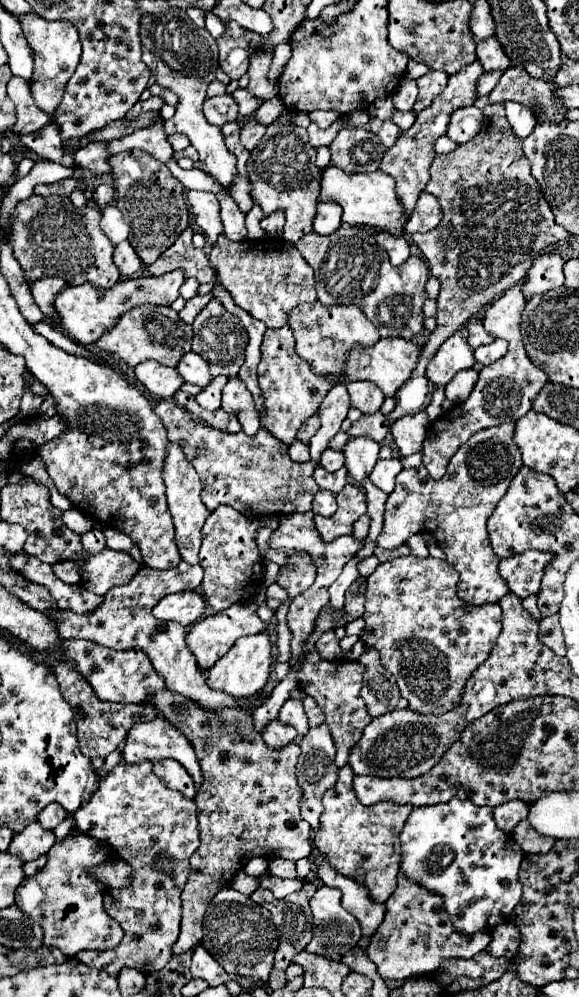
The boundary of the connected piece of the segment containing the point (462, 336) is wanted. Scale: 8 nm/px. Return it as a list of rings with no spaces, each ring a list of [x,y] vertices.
[[[458,329],[452,337],[448,337],[442,347],[438,349],[438,353],[434,355],[434,359],[428,363],[426,367],[426,377],[436,385],[436,387],[446,387],[450,383],[450,379],[462,371],[468,369],[476,363],[474,353],[468,345],[468,333],[466,329]]]

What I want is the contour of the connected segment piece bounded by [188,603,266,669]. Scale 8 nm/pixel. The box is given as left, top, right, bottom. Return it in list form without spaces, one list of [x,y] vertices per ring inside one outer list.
[[[256,603],[232,605],[224,613],[216,613],[212,617],[206,617],[206,619],[198,621],[190,629],[190,633],[188,633],[188,645],[190,645],[190,651],[196,655],[200,669],[210,669],[222,655],[226,655],[230,651],[230,647],[236,643],[236,639],[240,639],[244,635],[256,635],[256,633],[262,633],[266,629],[266,625],[258,617],[256,609],[258,609]]]

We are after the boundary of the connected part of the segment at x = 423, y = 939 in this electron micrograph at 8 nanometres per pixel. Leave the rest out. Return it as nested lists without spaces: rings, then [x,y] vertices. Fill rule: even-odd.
[[[398,873],[398,887],[394,895],[386,901],[386,917],[384,923],[372,935],[372,943],[366,949],[366,955],[376,965],[382,977],[390,979],[408,979],[422,973],[430,973],[438,969],[444,959],[462,957],[470,959],[476,953],[484,951],[492,941],[488,931],[478,931],[472,937],[458,933],[444,909],[444,899],[436,893],[430,893],[422,885],[414,885],[412,879]]]

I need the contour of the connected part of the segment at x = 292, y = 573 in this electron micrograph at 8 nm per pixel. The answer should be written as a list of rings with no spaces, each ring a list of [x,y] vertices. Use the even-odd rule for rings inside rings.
[[[294,555],[294,557],[290,557],[290,563],[280,569],[278,585],[282,589],[286,589],[290,599],[294,599],[298,593],[306,591],[314,583],[314,577],[316,577],[316,569],[314,569],[310,557]]]

